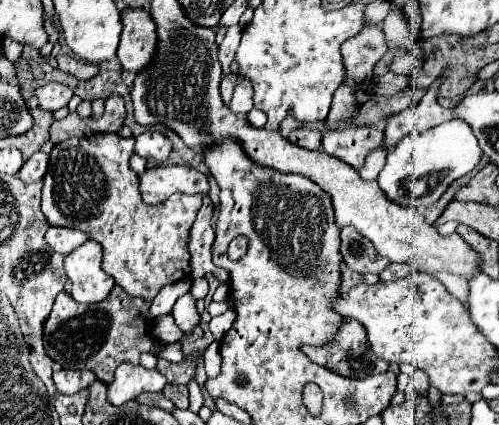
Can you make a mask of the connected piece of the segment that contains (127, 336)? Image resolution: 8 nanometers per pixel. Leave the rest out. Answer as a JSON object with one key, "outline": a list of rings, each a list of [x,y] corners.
{"outline":[[[119,285],[101,303],[77,303],[69,293],[61,291],[53,305],[53,311],[45,323],[45,349],[47,355],[67,369],[93,369],[97,379],[111,383],[115,369],[129,361],[140,363],[143,351],[157,355],[163,343],[151,335],[153,319],[149,319],[149,303],[127,295]]]}

